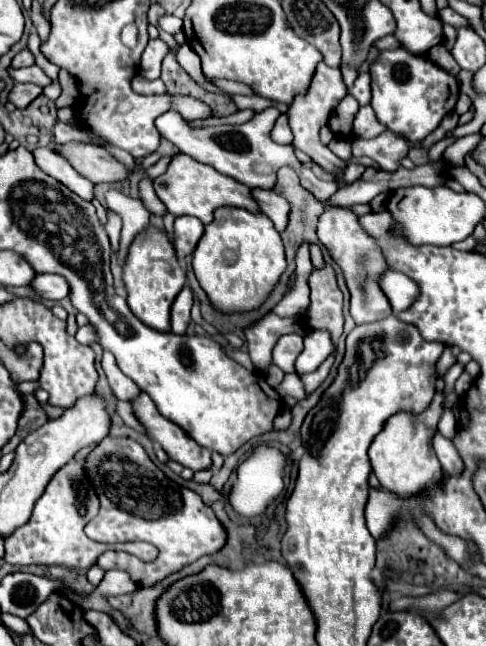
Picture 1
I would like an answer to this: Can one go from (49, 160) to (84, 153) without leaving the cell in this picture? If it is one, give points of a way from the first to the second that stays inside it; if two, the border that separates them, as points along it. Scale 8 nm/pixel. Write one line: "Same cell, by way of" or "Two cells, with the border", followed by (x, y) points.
Two cells, with the border (51, 146), (58, 154), (66, 158), (84, 178), (93, 183)

